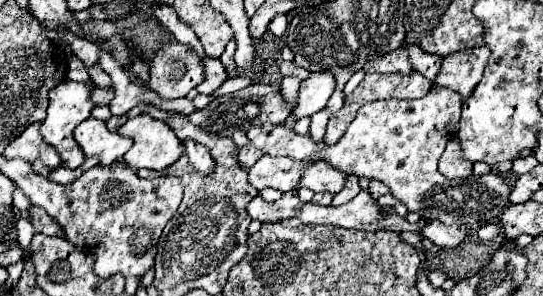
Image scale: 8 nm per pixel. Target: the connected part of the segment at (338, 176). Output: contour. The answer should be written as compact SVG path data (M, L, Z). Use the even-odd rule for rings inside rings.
M315 162L305 168L305 174L301 178L299 186L307 186L313 192L331 192L337 194L345 188L347 174L341 174L335 166L329 166L327 162Z

